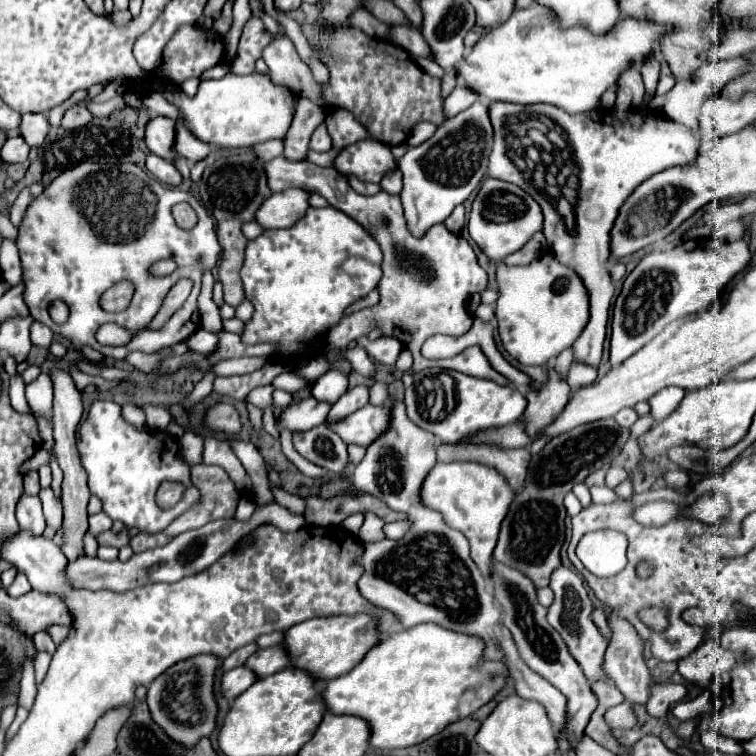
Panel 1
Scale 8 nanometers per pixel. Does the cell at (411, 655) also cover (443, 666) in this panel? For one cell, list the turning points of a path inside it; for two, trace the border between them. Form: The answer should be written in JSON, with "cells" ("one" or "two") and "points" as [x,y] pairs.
{"cells":"one","points":[[428,657]]}

